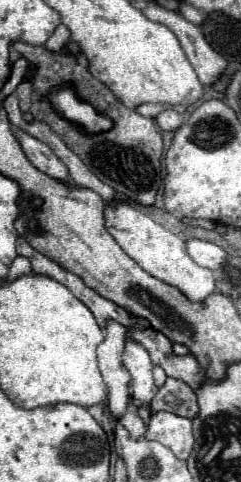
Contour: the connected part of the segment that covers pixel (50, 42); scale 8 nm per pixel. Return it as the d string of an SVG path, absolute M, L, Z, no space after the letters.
M61 23L59 27L57 27L57 31L45 41L45 47L49 49L49 51L53 51L53 53L59 53L59 51L63 51L63 47L67 45L67 39L69 39L71 35L69 35L69 29Z

